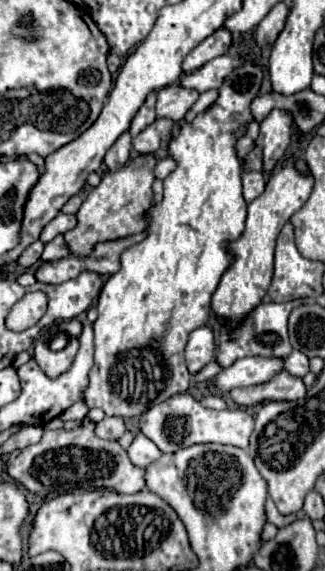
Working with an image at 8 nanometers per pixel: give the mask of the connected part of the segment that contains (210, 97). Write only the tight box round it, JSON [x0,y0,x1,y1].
[185,89,218,122]

